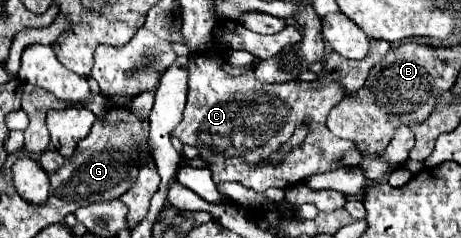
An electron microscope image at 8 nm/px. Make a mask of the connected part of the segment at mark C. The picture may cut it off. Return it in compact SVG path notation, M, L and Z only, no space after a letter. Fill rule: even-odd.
M195 53L189 57L187 85L187 107L181 123L175 127L175 137L199 149L201 157L209 161L215 183L237 181L263 193L269 187L299 183L315 173L357 167L363 159L363 153L353 147L353 143L333 137L325 125L333 105L347 97L337 81L263 85L255 79L253 69L245 69L241 75L229 75L213 55ZM303 123L309 123L303 145L289 151L281 163L271 161L271 155L277 153Z

